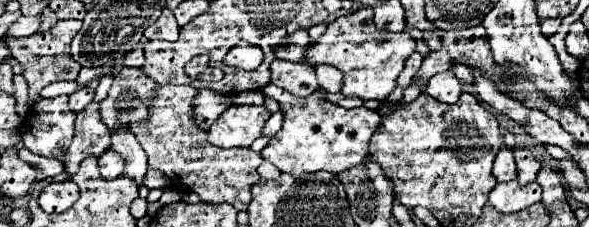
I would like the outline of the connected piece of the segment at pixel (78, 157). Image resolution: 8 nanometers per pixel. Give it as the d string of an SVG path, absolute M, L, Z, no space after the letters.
M92 103L76 117L74 141L70 149L66 149L66 157L62 157L66 175L72 177L86 157L100 157L108 147L110 131L98 115L98 105Z

